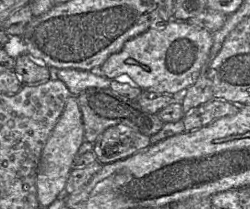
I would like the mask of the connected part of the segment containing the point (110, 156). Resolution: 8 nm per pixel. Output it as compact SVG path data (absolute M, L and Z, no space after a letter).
M125 125L107 128L94 142L92 152L102 165L125 159L151 145L150 137Z

